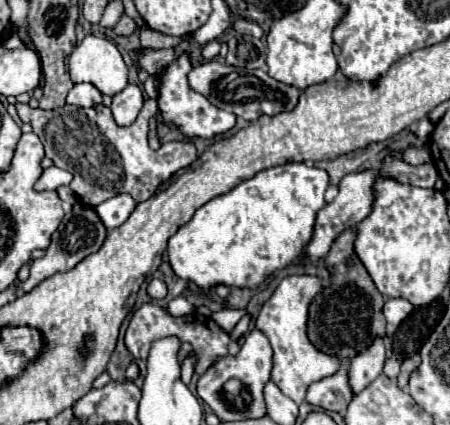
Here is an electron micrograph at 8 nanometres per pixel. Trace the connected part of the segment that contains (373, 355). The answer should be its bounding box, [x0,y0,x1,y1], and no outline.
[347,339,385,395]

